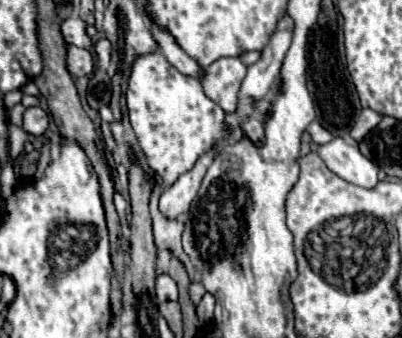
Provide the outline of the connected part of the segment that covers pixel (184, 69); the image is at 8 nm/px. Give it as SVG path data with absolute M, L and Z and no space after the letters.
M152 23L152 35L156 39L156 43L160 45L160 51L162 55L184 75L190 75L190 77L200 77L202 75L202 67L192 59L188 57L176 43L174 43L174 37L168 35L166 31L162 31L158 25Z

